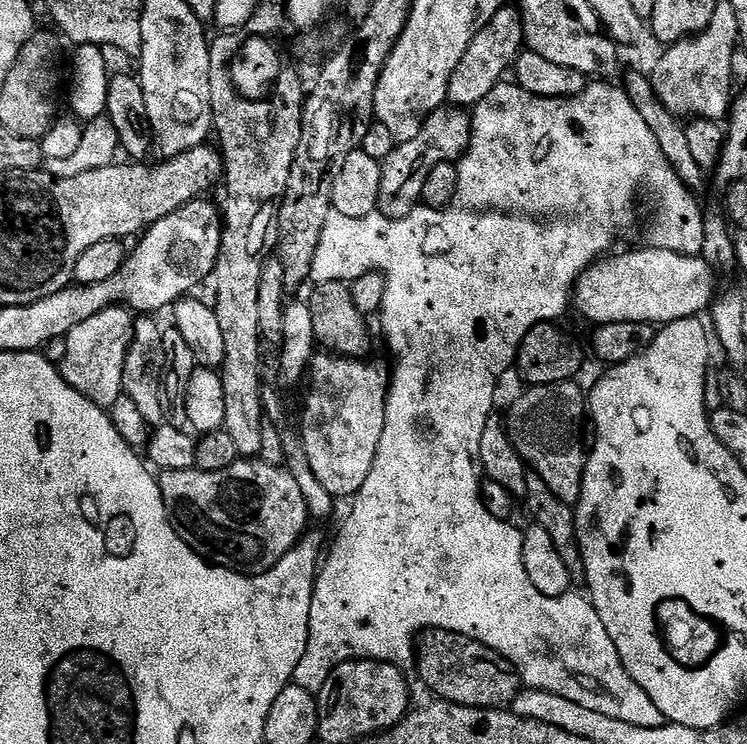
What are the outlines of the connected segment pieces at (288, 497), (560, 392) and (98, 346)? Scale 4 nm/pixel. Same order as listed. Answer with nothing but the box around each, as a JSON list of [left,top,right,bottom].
[[158,458,310,576],[506,382,588,505],[59,306,134,410]]

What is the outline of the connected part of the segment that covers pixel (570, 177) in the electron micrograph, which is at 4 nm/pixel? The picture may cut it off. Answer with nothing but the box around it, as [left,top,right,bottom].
[294,82,705,728]

